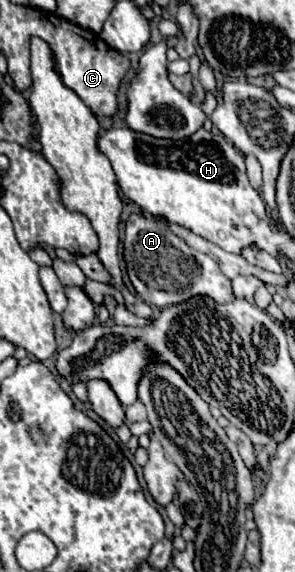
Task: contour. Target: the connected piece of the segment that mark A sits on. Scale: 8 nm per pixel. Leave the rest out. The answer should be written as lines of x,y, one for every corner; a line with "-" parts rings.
137,212
131,214
125,226
123,256
137,296
151,306
167,308
195,296
209,296
219,304
225,304
233,298
231,280
221,272
219,264
207,254
189,248
189,244
167,226
163,216
145,218

